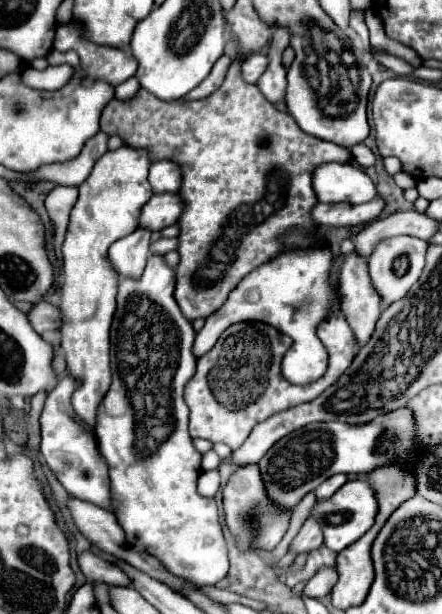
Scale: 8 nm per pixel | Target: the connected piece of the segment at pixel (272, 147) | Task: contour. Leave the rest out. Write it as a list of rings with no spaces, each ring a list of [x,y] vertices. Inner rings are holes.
[[[240,60],[234,62],[228,70],[228,76],[224,80],[224,84],[214,92],[210,94],[208,98],[204,100],[194,100],[194,102],[180,102],[180,100],[172,100],[172,102],[164,102],[152,94],[148,94],[144,88],[140,88],[140,92],[130,100],[130,102],[120,102],[120,100],[112,100],[104,112],[102,112],[102,118],[100,118],[100,130],[108,136],[120,136],[124,144],[128,144],[130,148],[142,148],[142,150],[148,150],[150,154],[150,162],[158,162],[158,160],[170,160],[170,162],[176,162],[180,168],[182,168],[182,186],[180,186],[180,196],[182,196],[182,202],[184,202],[184,210],[182,210],[182,216],[178,218],[178,226],[180,226],[180,234],[178,234],[178,254],[180,254],[180,262],[178,266],[174,268],[176,272],[176,290],[174,290],[174,298],[182,310],[182,314],[188,318],[188,320],[196,320],[196,318],[208,318],[214,310],[218,310],[228,292],[248,274],[252,272],[256,266],[264,264],[266,260],[274,258],[276,254],[280,254],[282,250],[282,244],[278,242],[278,236],[282,232],[286,232],[290,226],[300,226],[300,228],[306,228],[310,230],[314,226],[312,218],[310,218],[310,210],[312,206],[316,204],[316,194],[312,190],[312,170],[320,164],[320,162],[348,162],[350,156],[348,156],[348,150],[342,148],[342,146],[336,146],[332,142],[326,142],[326,140],[320,140],[320,138],[314,138],[310,134],[304,134],[298,124],[294,122],[294,118],[288,114],[288,112],[280,112],[274,108],[272,102],[268,102],[258,86],[254,84],[248,84],[242,80],[240,76]]]

